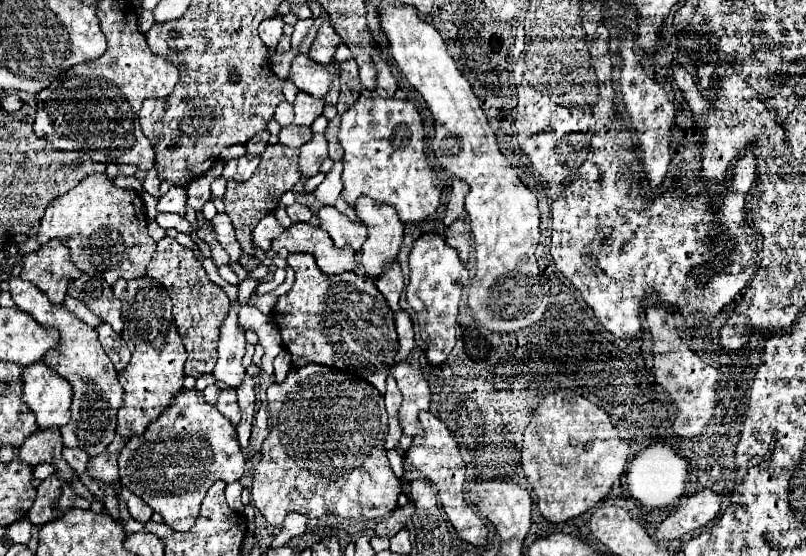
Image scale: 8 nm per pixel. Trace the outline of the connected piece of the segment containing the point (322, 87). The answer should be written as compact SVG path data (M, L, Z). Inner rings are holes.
M298 55L292 61L290 75L294 79L294 85L300 91L318 95L318 97L326 97L326 93L330 91L330 87L334 83L336 67L334 67L334 63L320 65L320 63L314 63L314 59L310 59L308 55Z

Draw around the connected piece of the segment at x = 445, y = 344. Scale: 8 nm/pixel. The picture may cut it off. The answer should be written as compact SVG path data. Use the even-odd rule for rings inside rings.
M426 233L420 239L416 239L412 253L409 255L409 267L410 277L405 289L406 299L408 299L408 305L418 315L420 335L424 343L428 345L428 351L426 351L428 363L436 367L444 363L450 351L454 349L458 303L470 275L466 265L458 259L458 253L440 235L434 235L434 233Z

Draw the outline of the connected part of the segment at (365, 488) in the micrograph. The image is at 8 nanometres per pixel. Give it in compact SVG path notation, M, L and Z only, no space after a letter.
M326 365L290 367L282 383L268 387L268 411L270 435L262 443L262 461L254 469L250 493L252 503L270 525L282 527L288 513L300 513L310 519L332 513L366 521L384 517L396 507L400 479L392 473L386 457L384 439L388 419L384 399L376 387L356 375L334 371Z

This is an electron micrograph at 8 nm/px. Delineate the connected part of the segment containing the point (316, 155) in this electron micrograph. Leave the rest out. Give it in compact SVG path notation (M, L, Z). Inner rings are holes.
M314 133L314 137L300 147L300 171L304 177L318 173L322 161L328 157L328 143L324 135Z

